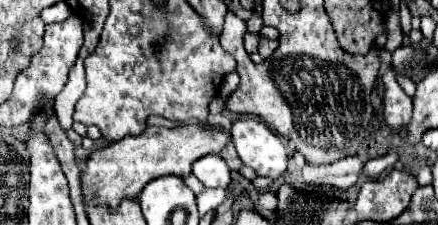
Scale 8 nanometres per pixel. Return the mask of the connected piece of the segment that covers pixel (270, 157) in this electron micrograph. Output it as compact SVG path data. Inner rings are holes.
M259 117L237 119L231 135L243 165L249 165L261 177L277 179L283 175L287 169L285 145Z

